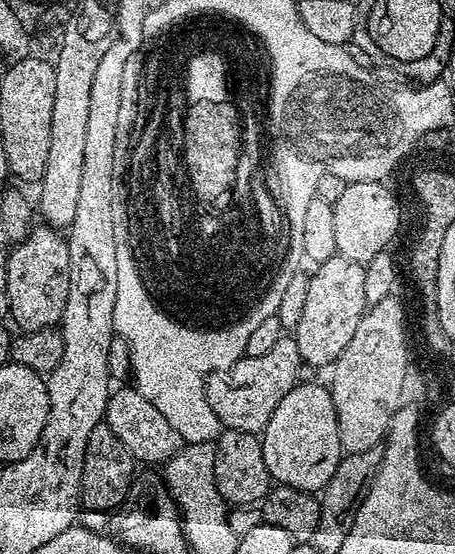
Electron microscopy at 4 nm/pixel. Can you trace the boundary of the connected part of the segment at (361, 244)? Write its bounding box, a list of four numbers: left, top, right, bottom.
[334,182,400,262]

